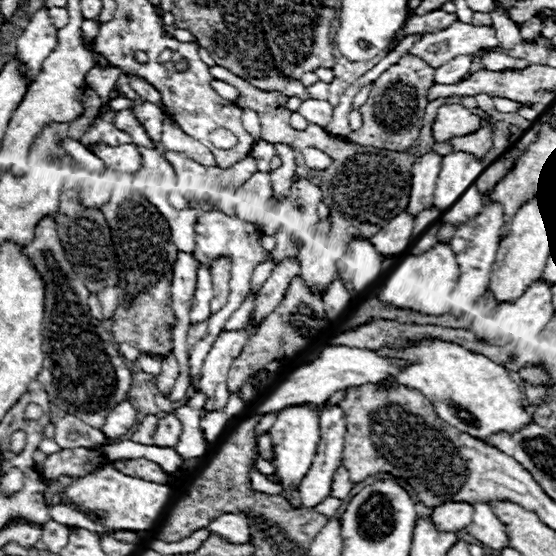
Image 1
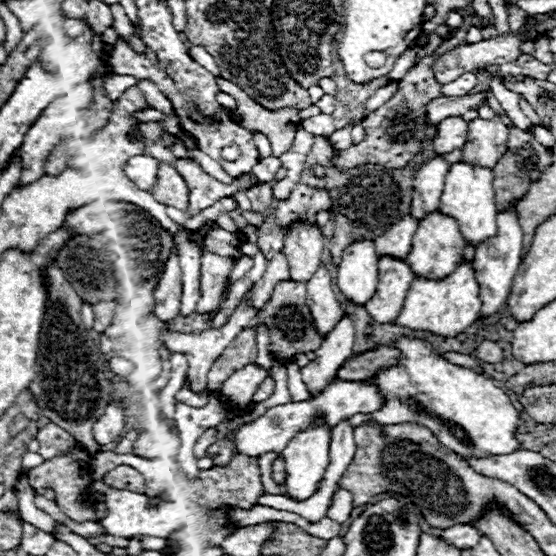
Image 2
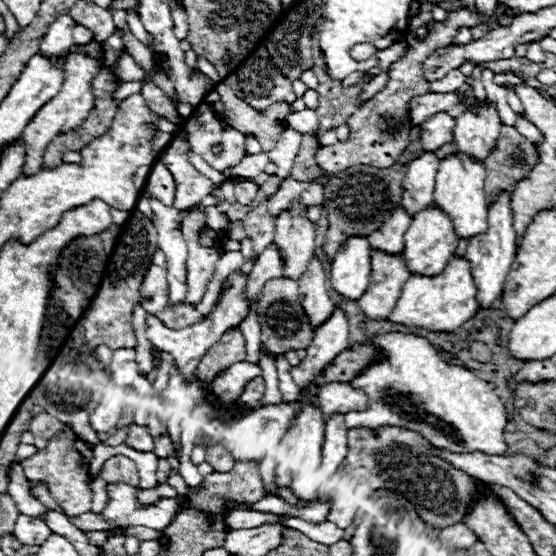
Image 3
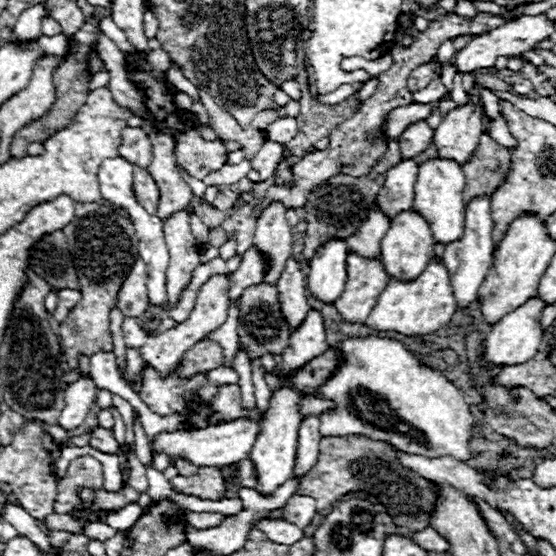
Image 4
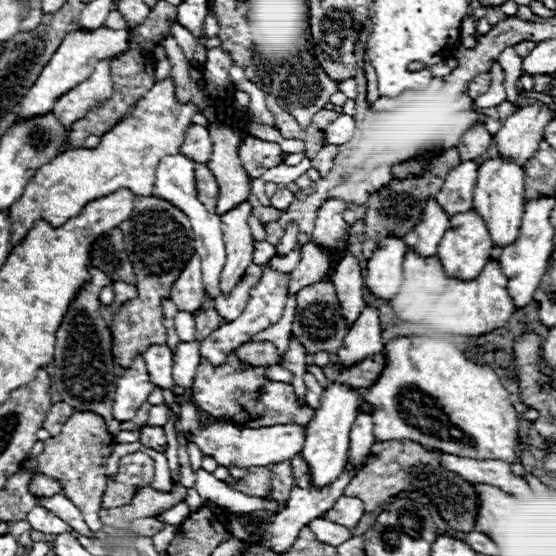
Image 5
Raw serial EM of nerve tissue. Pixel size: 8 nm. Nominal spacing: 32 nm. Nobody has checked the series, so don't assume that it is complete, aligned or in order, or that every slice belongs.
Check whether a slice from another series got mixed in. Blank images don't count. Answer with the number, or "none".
none

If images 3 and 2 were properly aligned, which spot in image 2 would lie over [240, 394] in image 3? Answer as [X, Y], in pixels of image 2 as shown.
[250, 395]

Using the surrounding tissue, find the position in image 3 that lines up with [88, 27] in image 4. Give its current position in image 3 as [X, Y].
[119, 32]

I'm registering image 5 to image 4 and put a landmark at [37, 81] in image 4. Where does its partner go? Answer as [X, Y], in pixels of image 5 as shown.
[99, 75]

